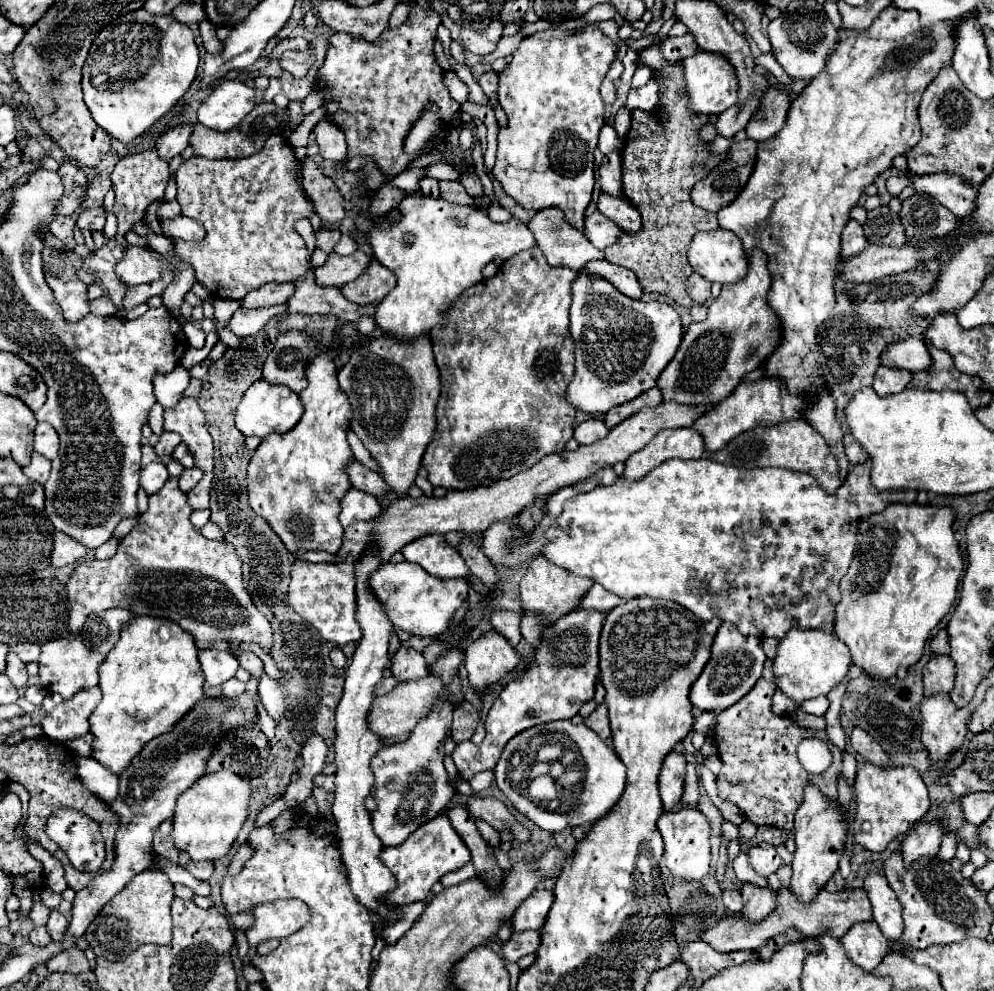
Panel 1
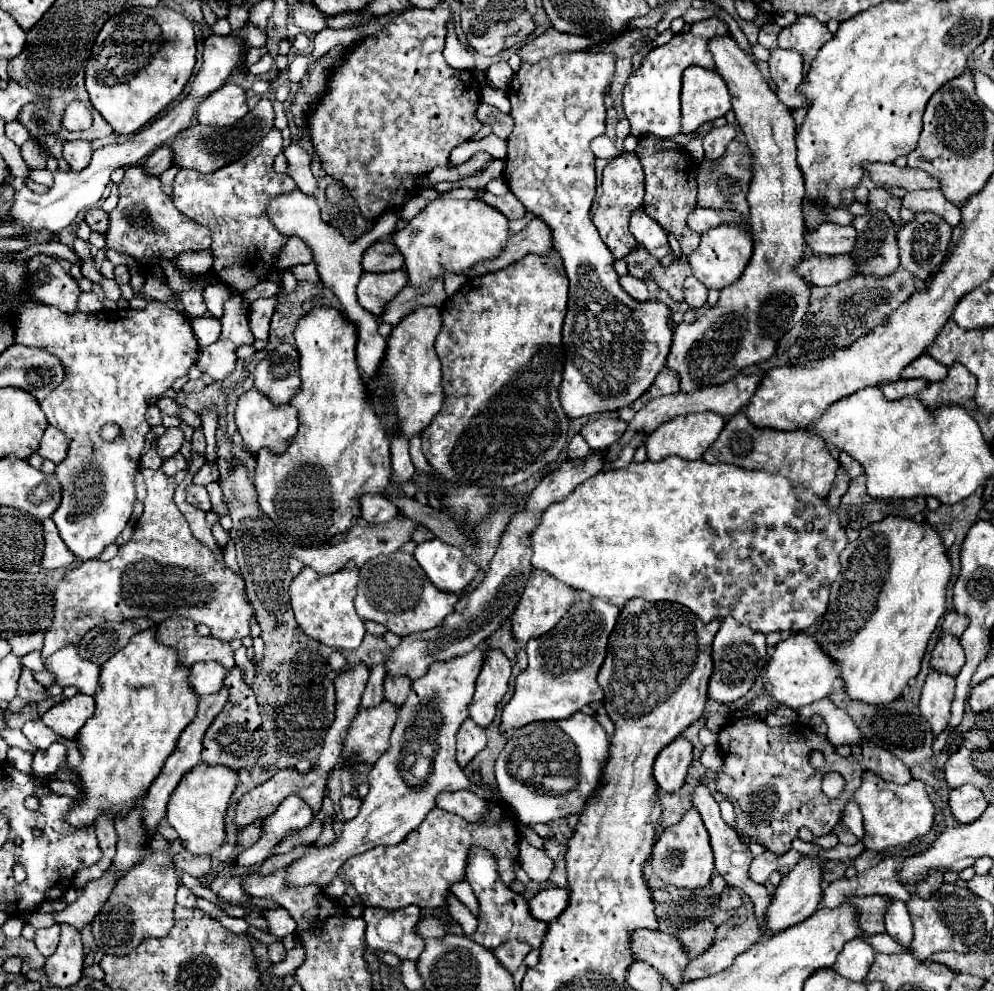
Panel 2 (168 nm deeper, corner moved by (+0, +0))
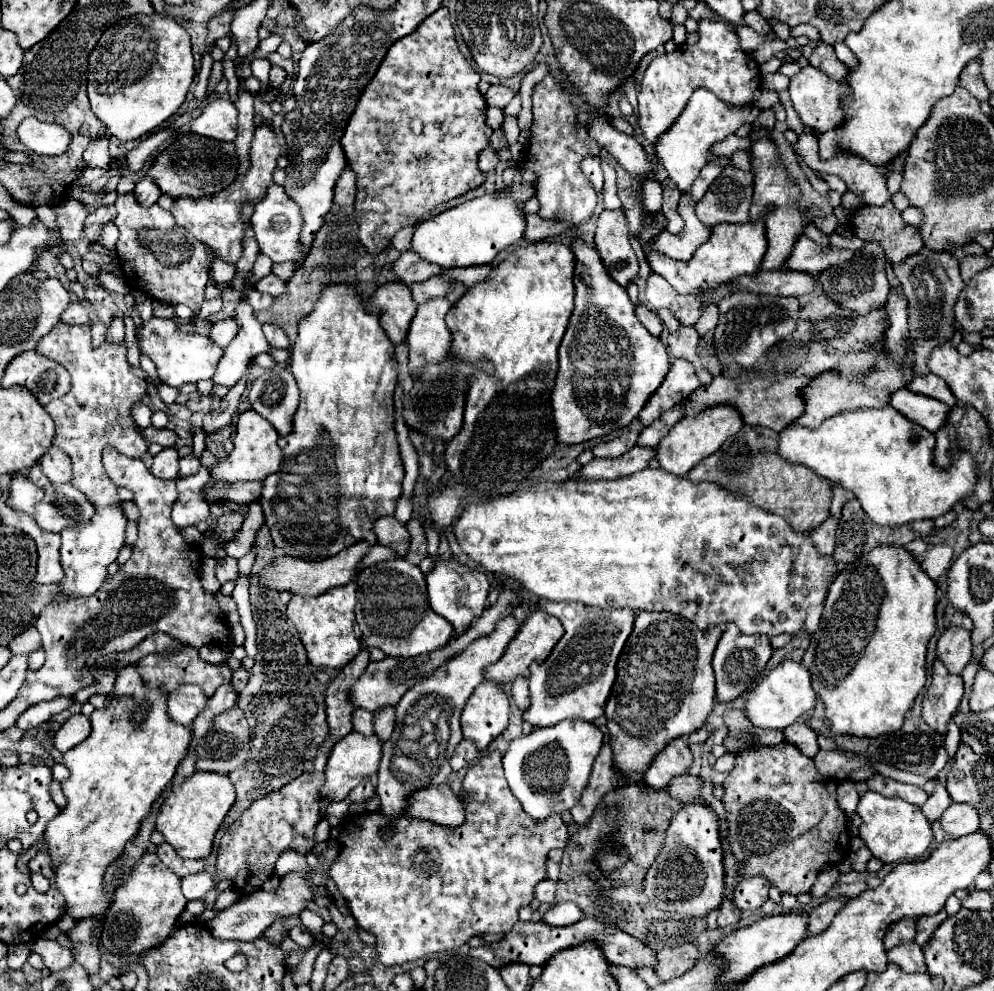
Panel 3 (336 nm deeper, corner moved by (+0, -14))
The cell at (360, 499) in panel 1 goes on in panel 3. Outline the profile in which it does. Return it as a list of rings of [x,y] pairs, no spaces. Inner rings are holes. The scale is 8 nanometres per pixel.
[[[394,516],[378,518],[374,522],[374,534],[378,538],[378,544],[390,546],[398,554],[402,552],[402,556],[406,556],[406,552],[408,552],[408,530]]]

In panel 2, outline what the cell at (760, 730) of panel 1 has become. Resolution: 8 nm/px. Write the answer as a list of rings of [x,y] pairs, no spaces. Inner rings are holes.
[[[760,718],[734,720],[720,732],[720,748],[724,752],[724,764],[716,772],[716,786],[734,804],[736,830],[746,842],[756,842],[778,856],[792,848],[792,840],[804,826],[808,826],[814,838],[832,832],[862,778],[862,768],[854,756],[842,758],[830,748],[826,738],[820,738],[804,724],[770,728]],[[814,750],[826,756],[826,764],[820,770],[810,766],[810,754]],[[826,772],[838,772],[846,780],[846,788],[836,800],[830,800],[820,788]],[[804,810],[808,810],[808,822],[804,820]]]

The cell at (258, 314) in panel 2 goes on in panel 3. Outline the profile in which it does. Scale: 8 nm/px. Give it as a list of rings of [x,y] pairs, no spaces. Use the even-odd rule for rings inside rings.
[[[262,324],[262,332],[264,332],[270,346],[276,346],[276,348],[288,348],[290,346],[288,336],[276,324]]]

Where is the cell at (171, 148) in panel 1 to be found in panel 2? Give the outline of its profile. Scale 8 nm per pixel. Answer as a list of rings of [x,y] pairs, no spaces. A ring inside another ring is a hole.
[[[160,148],[160,150],[154,150],[146,162],[144,162],[144,170],[146,174],[152,174],[152,176],[160,176],[164,170],[168,170],[172,166],[172,152],[168,148]]]

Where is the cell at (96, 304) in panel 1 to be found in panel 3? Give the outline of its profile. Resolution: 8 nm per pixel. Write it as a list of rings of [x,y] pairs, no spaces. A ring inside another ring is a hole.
[[[74,302],[68,306],[68,310],[62,314],[60,318],[62,322],[66,324],[90,324],[90,318],[88,318],[88,310],[84,304],[80,302]]]

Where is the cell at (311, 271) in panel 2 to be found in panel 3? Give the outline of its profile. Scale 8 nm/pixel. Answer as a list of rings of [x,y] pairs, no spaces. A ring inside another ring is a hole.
[[[268,274],[268,276],[264,276],[262,280],[256,282],[256,290],[266,292],[266,294],[270,294],[270,296],[276,298],[276,296],[280,296],[280,294],[286,292],[286,282],[282,282],[280,278],[276,278],[274,274]]]

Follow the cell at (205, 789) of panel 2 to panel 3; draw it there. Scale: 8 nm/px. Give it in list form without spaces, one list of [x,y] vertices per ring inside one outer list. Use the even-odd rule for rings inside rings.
[[[194,772],[192,778],[188,778],[182,786],[176,786],[172,796],[168,796],[160,808],[156,830],[164,834],[166,842],[174,846],[178,856],[192,858],[192,860],[204,860],[212,852],[214,836],[234,804],[234,786],[224,774],[212,774],[212,772]]]

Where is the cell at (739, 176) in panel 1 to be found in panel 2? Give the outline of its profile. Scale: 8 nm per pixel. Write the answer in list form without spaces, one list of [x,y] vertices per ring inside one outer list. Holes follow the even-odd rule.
[[[732,140],[728,144],[728,150],[724,158],[718,160],[704,160],[698,166],[698,206],[702,208],[730,208],[740,212],[742,216],[748,214],[748,204],[746,204],[746,192],[750,186],[750,150],[744,142]]]

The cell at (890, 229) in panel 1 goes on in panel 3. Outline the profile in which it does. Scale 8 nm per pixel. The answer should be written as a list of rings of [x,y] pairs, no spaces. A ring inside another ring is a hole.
[[[866,240],[862,250],[854,252],[854,258],[850,262],[844,262],[840,266],[836,266],[834,270],[826,270],[818,276],[822,290],[828,298],[832,298],[834,302],[838,302],[842,308],[846,310],[854,310],[858,314],[866,314],[878,306],[886,304],[888,292],[890,292],[890,284],[886,278],[886,254],[880,248],[880,244],[876,244],[876,240]]]

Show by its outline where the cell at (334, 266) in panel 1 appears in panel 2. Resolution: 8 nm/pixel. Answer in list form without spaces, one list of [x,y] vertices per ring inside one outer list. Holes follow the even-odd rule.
[[[376,242],[364,252],[362,268],[368,272],[392,272],[406,270],[406,264],[394,242]]]

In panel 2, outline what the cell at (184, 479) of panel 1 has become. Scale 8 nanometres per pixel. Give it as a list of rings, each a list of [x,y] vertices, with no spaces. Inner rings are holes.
[[[206,462],[200,472],[194,476],[194,484],[198,486],[208,486],[210,482],[218,482],[220,480],[220,470],[218,470],[218,462]]]

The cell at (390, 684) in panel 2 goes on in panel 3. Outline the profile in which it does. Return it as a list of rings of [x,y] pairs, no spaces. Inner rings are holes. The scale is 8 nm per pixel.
[[[392,706],[380,708],[374,712],[374,734],[386,742],[394,730],[394,720],[396,720],[396,710]]]

